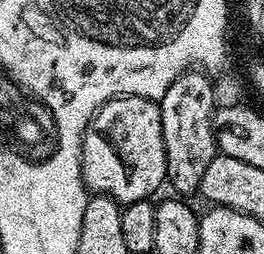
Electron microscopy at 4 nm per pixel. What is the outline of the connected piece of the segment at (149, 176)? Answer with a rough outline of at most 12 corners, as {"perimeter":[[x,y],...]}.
{"perimeter":[[113,97],[84,128],[84,184],[121,206],[168,175],[159,104]]}

